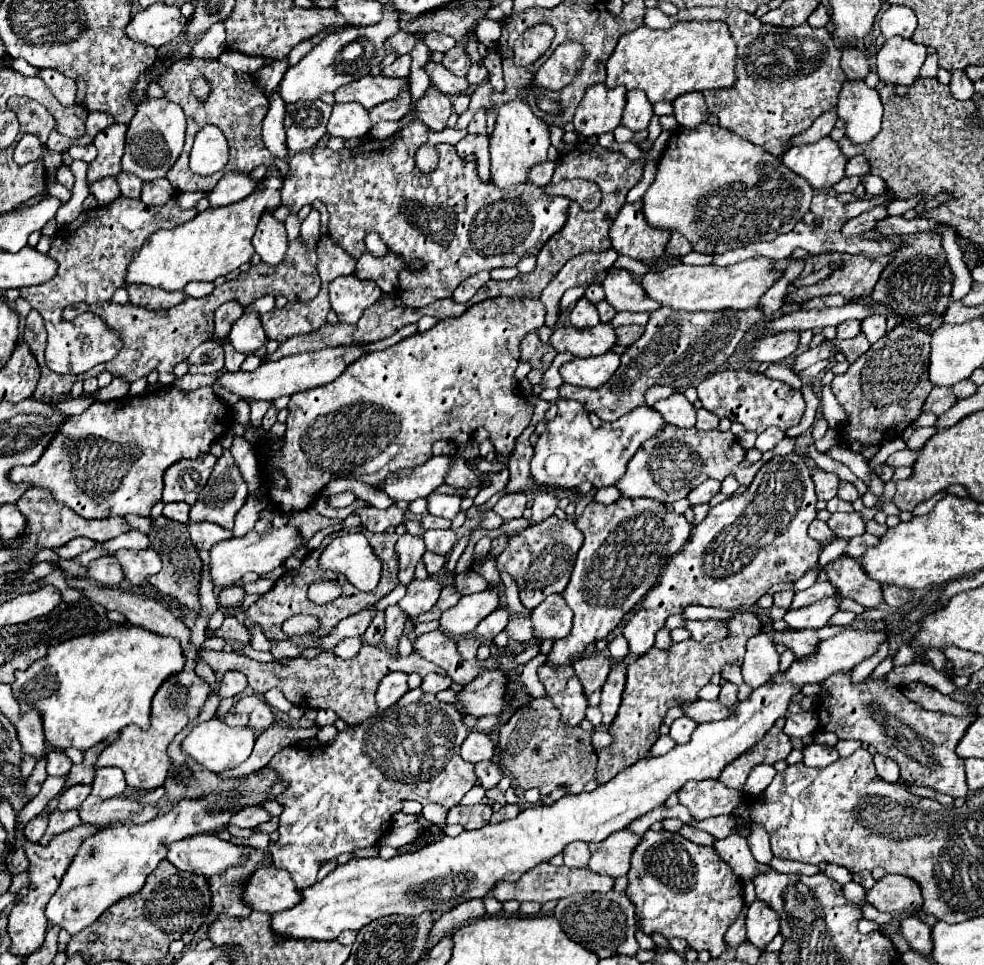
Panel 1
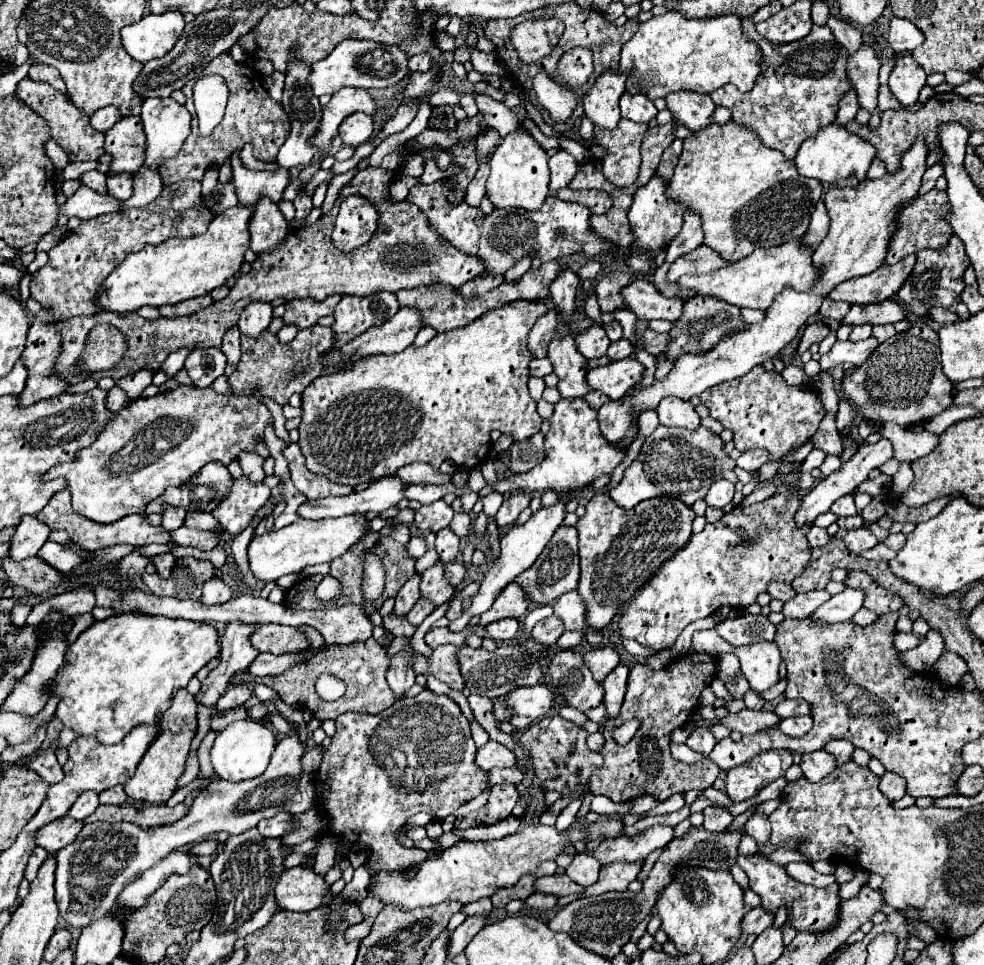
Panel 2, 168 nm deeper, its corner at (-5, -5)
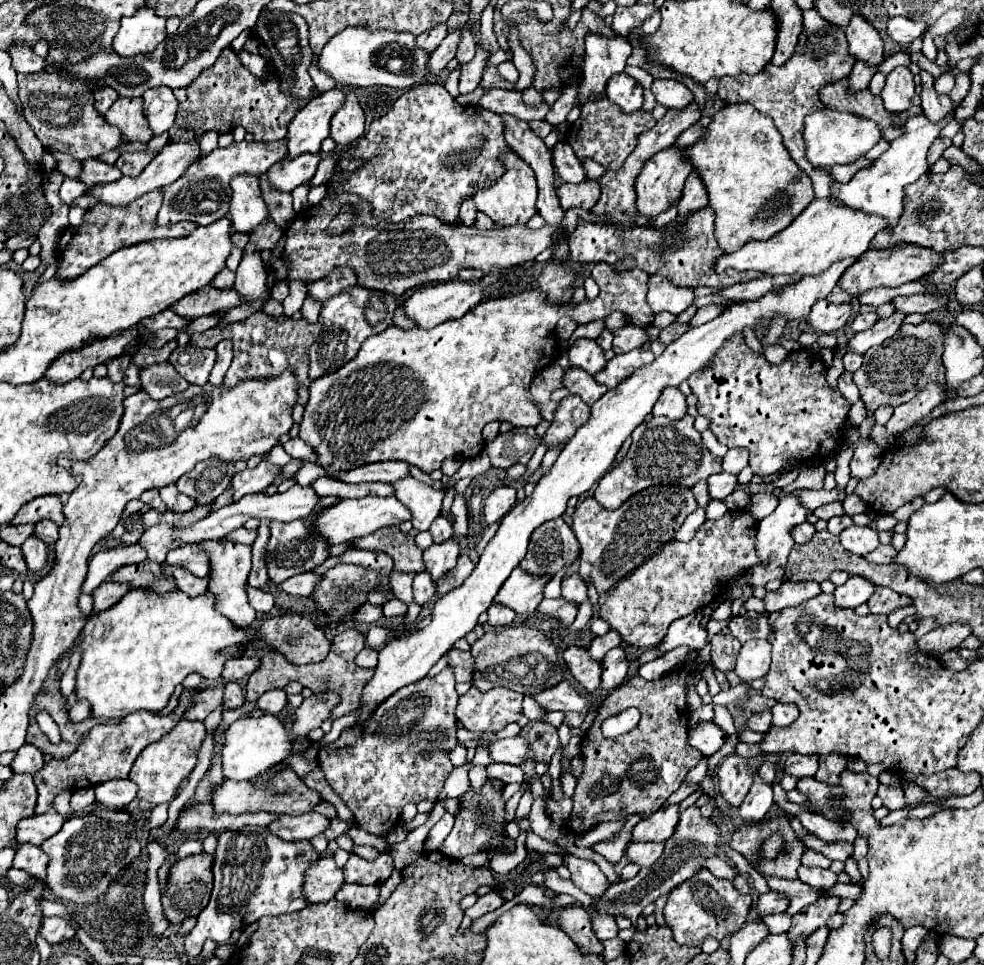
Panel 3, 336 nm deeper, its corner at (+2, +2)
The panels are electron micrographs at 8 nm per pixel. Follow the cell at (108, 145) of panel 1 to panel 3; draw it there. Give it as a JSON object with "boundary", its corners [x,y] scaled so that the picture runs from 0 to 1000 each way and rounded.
{"boundary":[[[122,101],[114,109],[114,113],[108,115],[106,123],[110,127],[114,127],[116,132],[120,132],[130,148],[136,148],[136,146],[150,148],[150,144],[154,144],[154,136],[152,136],[150,125],[144,117],[144,103],[142,101],[134,101],[134,103]]]}

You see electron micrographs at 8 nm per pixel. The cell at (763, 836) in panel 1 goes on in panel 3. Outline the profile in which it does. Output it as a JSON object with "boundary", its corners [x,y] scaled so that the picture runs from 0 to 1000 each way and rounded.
{"boundary":[[[770,803],[766,805],[766,813],[762,818],[762,822],[758,824],[758,828],[754,830],[754,834],[750,836],[752,847],[756,853],[770,853],[787,834],[785,828],[785,813],[776,811]]]}

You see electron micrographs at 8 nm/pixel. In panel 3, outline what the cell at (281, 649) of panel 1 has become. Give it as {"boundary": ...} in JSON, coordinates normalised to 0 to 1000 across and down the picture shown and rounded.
{"boundary":[[[242,681],[242,683],[232,683],[226,695],[226,702],[232,706],[244,706],[256,699],[264,691],[264,681]]]}

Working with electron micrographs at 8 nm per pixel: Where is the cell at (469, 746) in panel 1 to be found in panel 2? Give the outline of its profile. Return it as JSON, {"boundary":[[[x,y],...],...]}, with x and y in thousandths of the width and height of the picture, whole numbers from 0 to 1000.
{"boundary":[[[497,769],[495,773],[491,773],[491,775],[485,777],[483,792],[489,798],[499,798],[503,794],[523,794],[525,785],[523,785],[523,781],[517,775],[509,773],[505,769]]]}

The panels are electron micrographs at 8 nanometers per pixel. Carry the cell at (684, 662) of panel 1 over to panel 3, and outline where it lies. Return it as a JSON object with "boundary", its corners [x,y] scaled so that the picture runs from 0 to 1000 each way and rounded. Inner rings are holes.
{"boundary":[[[697,689],[665,706],[657,706],[650,699],[644,699],[636,710],[630,710],[612,726],[608,741],[591,768],[593,801],[585,813],[585,822],[581,826],[583,838],[579,851],[575,853],[581,863],[593,863],[612,851],[626,851],[642,842],[661,847],[693,813],[697,801],[715,787],[711,778],[699,772],[697,766],[699,699],[701,693]],[[638,733],[646,733],[652,739],[650,749],[640,760],[626,764],[622,770],[616,770],[610,758],[612,747]]]}

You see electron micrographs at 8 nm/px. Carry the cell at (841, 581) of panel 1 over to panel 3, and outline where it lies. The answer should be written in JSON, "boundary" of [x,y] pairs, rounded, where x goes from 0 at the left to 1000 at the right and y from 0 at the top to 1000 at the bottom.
{"boundary":[[[890,606],[890,612],[882,621],[884,635],[894,635],[894,637],[902,637],[907,631],[923,627],[923,625],[925,625],[925,621],[921,617],[915,617],[907,610],[898,610],[894,606]]]}

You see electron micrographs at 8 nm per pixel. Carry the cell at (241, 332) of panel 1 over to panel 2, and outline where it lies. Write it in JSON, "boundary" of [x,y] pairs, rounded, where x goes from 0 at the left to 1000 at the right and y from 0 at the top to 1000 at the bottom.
{"boundary":[[[255,313],[243,332],[243,342],[249,348],[263,348],[277,330],[275,313]]]}

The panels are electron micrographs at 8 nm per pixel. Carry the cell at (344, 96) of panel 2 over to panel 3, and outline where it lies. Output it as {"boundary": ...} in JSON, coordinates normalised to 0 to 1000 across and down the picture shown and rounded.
{"boundary":[[[343,90],[319,101],[293,130],[293,163],[325,159],[325,148],[335,140],[335,123],[350,109],[352,96]]]}

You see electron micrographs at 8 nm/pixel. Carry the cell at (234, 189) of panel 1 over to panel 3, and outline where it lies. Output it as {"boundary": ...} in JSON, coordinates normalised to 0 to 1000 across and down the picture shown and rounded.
{"boundary":[[[303,161],[301,165],[287,165],[270,177],[270,183],[278,196],[297,198],[299,194],[319,183],[323,167],[325,161]]]}

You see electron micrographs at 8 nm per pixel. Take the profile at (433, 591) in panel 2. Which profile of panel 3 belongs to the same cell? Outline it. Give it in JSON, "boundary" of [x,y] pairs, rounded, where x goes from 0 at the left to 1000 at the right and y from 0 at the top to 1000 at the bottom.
{"boundary":[[[457,559],[455,563],[439,565],[431,571],[431,585],[433,592],[439,596],[439,602],[447,602],[459,588],[463,588],[465,579],[465,561]]]}

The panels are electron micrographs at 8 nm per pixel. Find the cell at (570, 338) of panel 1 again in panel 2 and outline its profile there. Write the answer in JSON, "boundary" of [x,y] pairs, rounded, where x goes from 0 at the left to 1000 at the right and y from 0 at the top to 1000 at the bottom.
{"boundary":[[[631,350],[629,354],[623,354],[623,356],[619,359],[617,369],[619,369],[621,373],[633,373],[633,371],[639,371],[643,365],[645,365],[643,354],[637,352],[637,350]]]}

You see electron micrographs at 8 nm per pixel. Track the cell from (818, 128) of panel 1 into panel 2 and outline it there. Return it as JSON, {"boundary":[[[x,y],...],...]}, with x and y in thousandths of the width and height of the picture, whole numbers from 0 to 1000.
{"boundary":[[[865,91],[865,93],[855,102],[855,106],[853,106],[853,118],[851,118],[851,124],[849,124],[849,126],[851,126],[851,128],[861,128],[863,124],[869,122],[871,114],[873,114],[871,95],[869,95],[869,91]]]}

